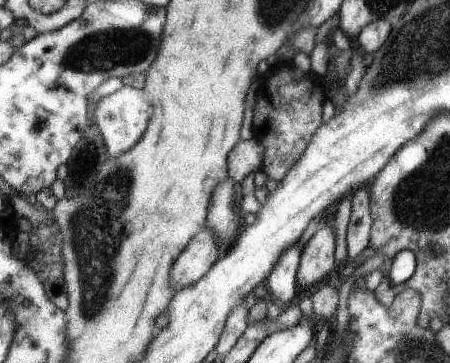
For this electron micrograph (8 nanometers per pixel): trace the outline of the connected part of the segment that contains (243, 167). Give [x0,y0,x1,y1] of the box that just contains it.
[228,135,263,182]

